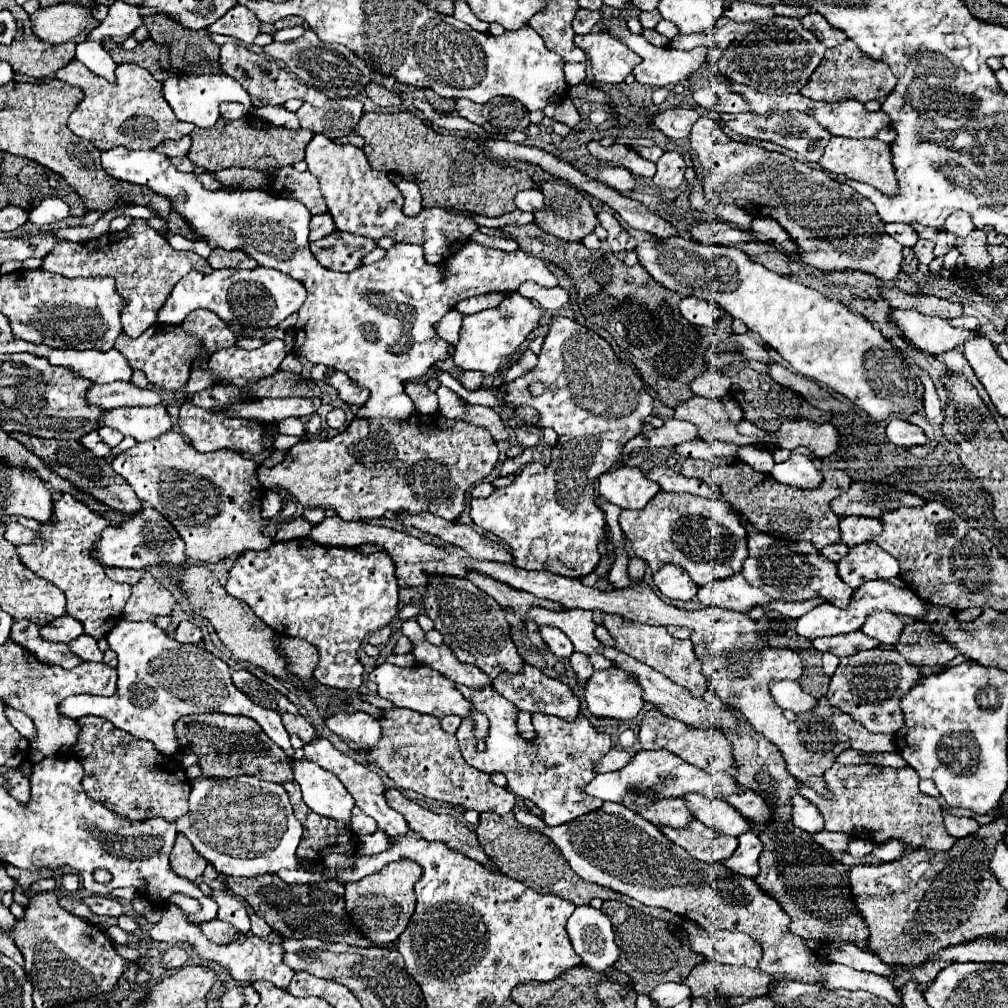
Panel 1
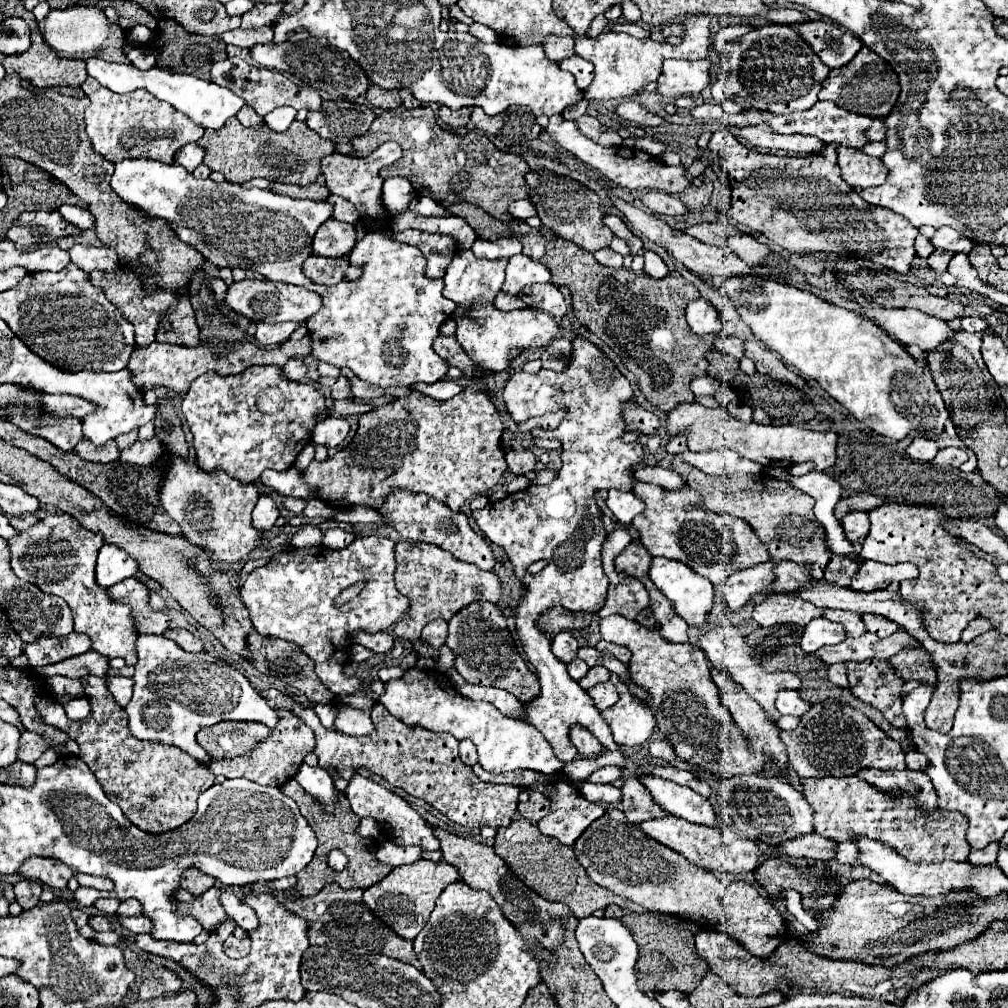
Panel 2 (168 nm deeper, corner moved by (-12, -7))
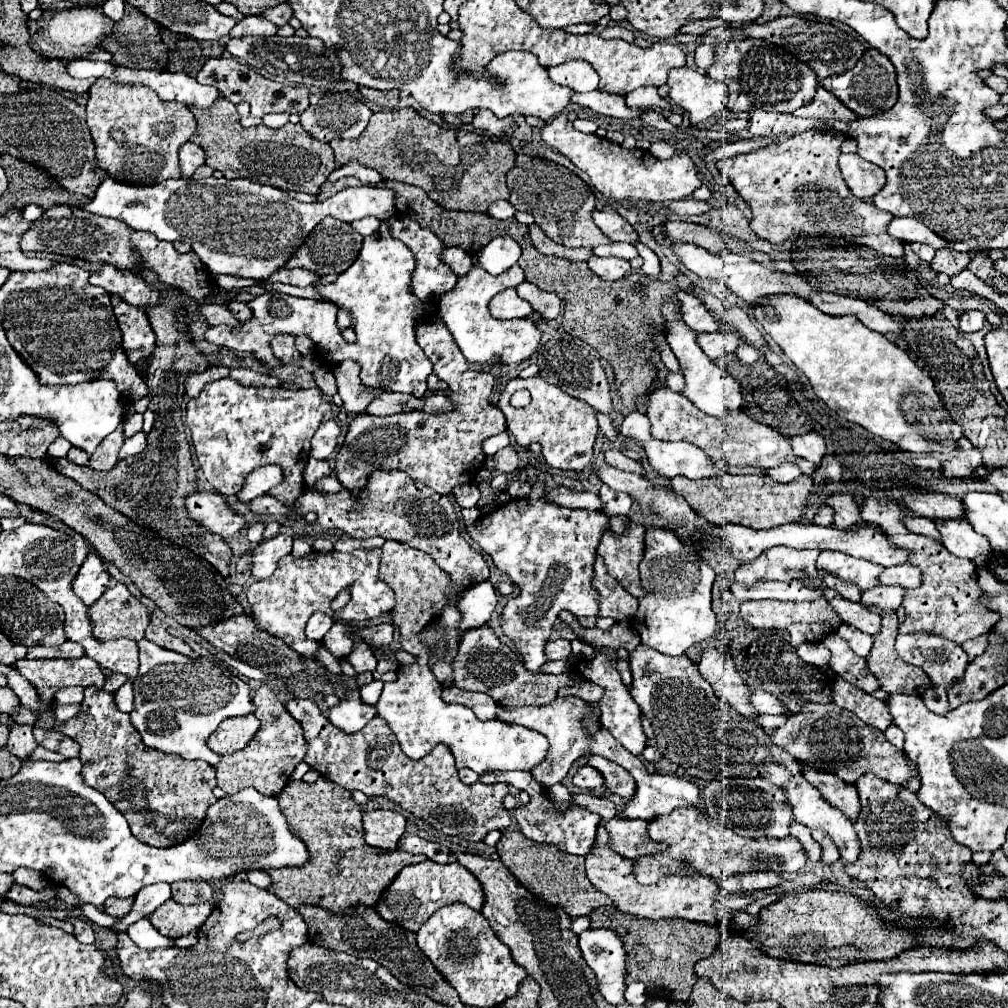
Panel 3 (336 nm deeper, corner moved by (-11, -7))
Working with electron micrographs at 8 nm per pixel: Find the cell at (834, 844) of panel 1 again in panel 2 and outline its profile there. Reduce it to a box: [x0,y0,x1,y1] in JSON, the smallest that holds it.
[771,832,835,860]

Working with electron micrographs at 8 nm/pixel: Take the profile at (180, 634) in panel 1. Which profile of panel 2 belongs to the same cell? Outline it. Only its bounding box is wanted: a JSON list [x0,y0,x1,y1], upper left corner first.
[163,628,203,652]

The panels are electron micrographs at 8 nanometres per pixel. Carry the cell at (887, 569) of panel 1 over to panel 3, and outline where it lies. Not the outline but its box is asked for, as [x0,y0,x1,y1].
[880,564,922,588]

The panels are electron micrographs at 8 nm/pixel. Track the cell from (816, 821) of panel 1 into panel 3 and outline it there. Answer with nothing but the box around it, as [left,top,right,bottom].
[702,778,792,838]

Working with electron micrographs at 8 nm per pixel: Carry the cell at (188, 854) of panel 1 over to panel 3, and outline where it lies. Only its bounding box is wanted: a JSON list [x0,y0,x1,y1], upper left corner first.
[172,880,214,904]

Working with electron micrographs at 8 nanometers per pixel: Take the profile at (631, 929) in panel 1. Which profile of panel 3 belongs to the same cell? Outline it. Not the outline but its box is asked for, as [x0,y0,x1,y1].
[592,906,722,1002]

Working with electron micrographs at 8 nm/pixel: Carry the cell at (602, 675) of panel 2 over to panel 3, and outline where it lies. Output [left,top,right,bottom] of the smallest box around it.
[452,624,582,706]

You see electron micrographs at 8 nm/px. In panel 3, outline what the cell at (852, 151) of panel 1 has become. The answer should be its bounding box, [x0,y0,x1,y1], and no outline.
[840,154,886,200]

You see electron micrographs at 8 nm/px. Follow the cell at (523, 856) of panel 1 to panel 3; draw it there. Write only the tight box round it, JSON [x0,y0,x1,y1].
[496,830,614,918]

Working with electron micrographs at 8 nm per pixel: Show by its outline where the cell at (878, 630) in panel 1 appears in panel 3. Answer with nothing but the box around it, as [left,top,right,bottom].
[830,598,880,634]

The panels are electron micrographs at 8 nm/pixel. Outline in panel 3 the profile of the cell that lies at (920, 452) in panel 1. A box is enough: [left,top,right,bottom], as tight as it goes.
[942,448,982,478]

